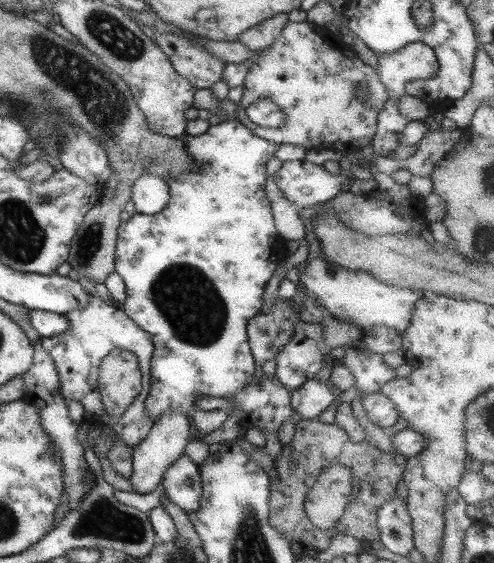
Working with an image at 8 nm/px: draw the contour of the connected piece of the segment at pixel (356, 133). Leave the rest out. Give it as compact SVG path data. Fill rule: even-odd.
M288 21L281 34L273 40L273 44L259 51L259 55L259 60L249 66L249 72L243 79L241 97L235 103L236 119L251 131L252 135L277 145L295 145L306 150L336 150L341 153L355 151L370 144L376 132L377 114L387 99L387 92L379 82L376 69L362 63L356 55L343 55L341 51L337 51L337 47L331 47L331 43L317 35L316 26L307 21ZM359 85L367 87L365 100L359 100L354 94L355 87ZM258 99L272 101L285 112L285 121L280 127L262 128L248 120L245 108Z

